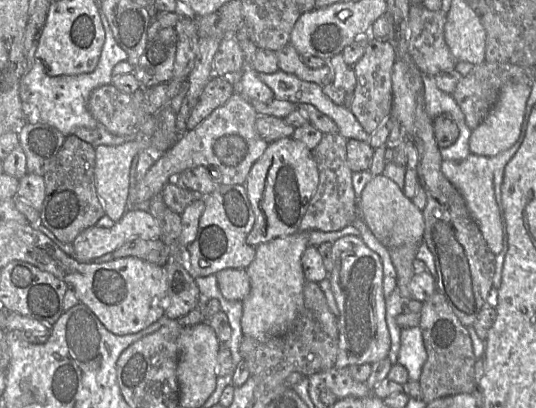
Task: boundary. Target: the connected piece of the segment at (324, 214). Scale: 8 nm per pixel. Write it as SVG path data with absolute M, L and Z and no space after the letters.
M326 133L312 151L319 172L319 184L302 219L300 230L338 231L351 225L359 216L352 183L353 171L347 162L347 141L348 139L339 133Z

